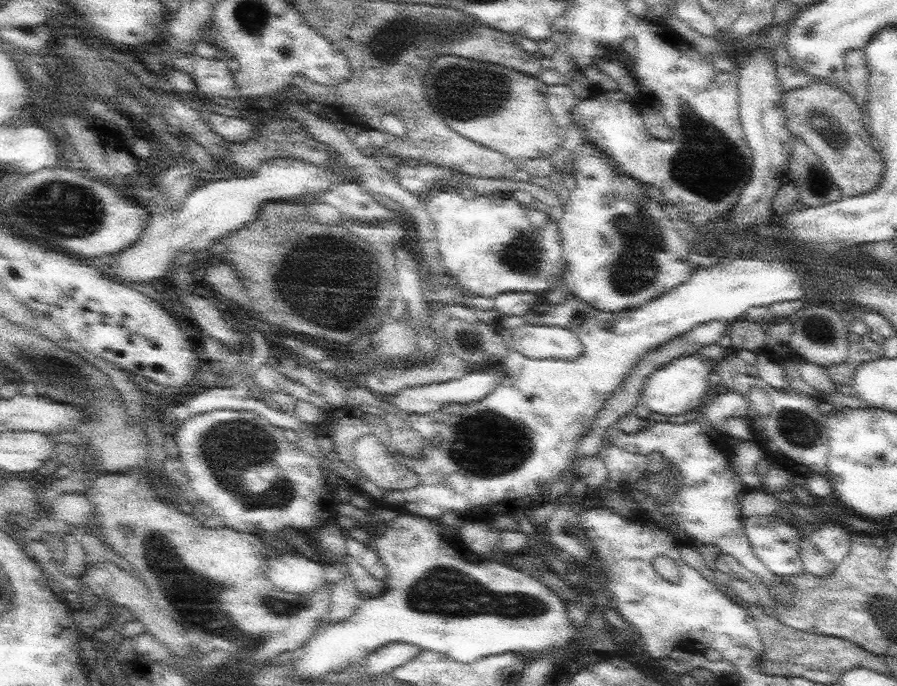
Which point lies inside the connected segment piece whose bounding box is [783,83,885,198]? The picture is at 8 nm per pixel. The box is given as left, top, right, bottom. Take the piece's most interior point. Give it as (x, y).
(826, 117)

